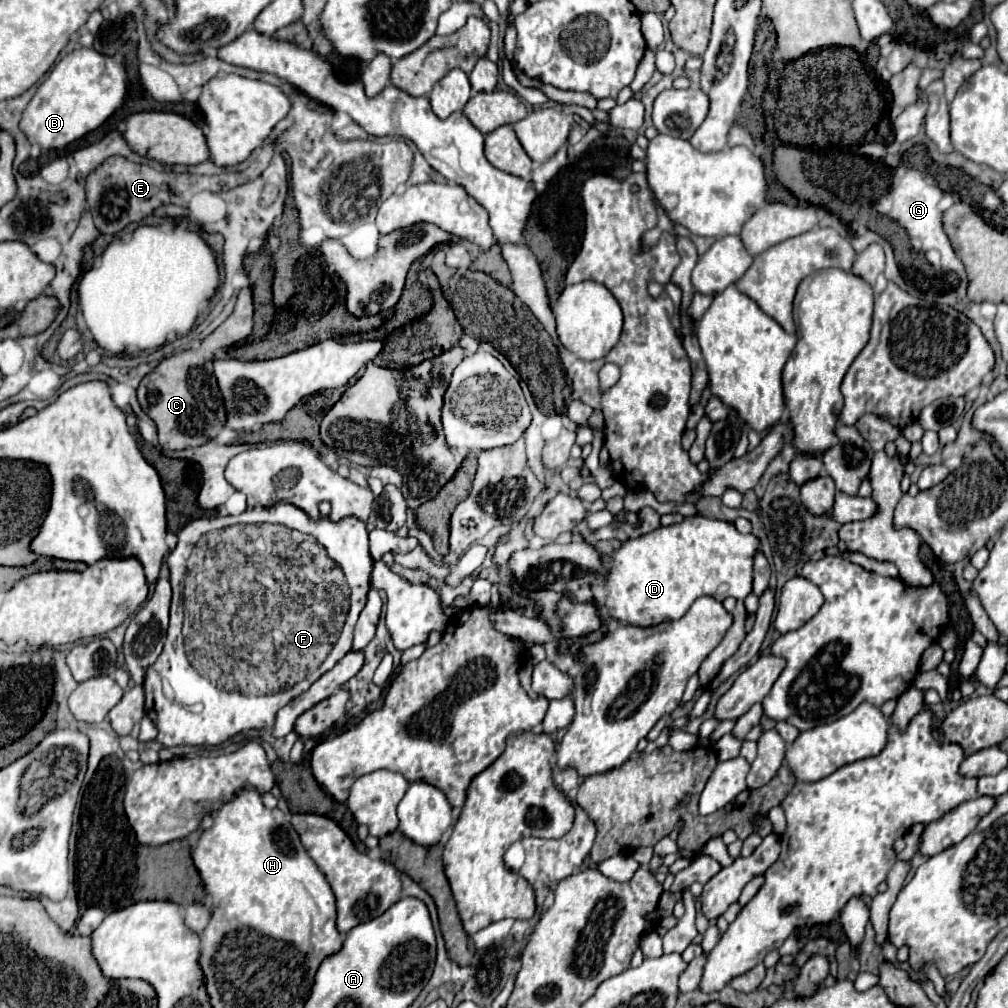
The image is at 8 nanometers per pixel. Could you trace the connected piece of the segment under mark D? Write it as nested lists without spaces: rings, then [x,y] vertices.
[[[704,515],[686,517],[682,523],[660,527],[652,533],[628,539],[612,555],[612,567],[604,579],[604,589],[608,595],[602,607],[606,609],[608,619],[634,627],[654,627],[662,621],[680,619],[702,595],[710,595],[716,601],[724,601],[726,597],[744,599],[752,591],[752,563],[758,547],[760,543],[752,533],[742,535],[730,521],[710,519]]]

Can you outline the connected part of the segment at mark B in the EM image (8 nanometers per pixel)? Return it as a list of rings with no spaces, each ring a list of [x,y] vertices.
[[[78,47],[72,53],[68,53],[64,59],[60,59],[50,75],[40,83],[38,91],[30,99],[28,107],[22,113],[20,119],[20,131],[26,135],[30,143],[36,143],[42,149],[62,149],[76,139],[84,137],[86,133],[98,129],[124,101],[126,95],[126,71],[120,63],[114,61],[114,57],[106,57],[94,49]]]

